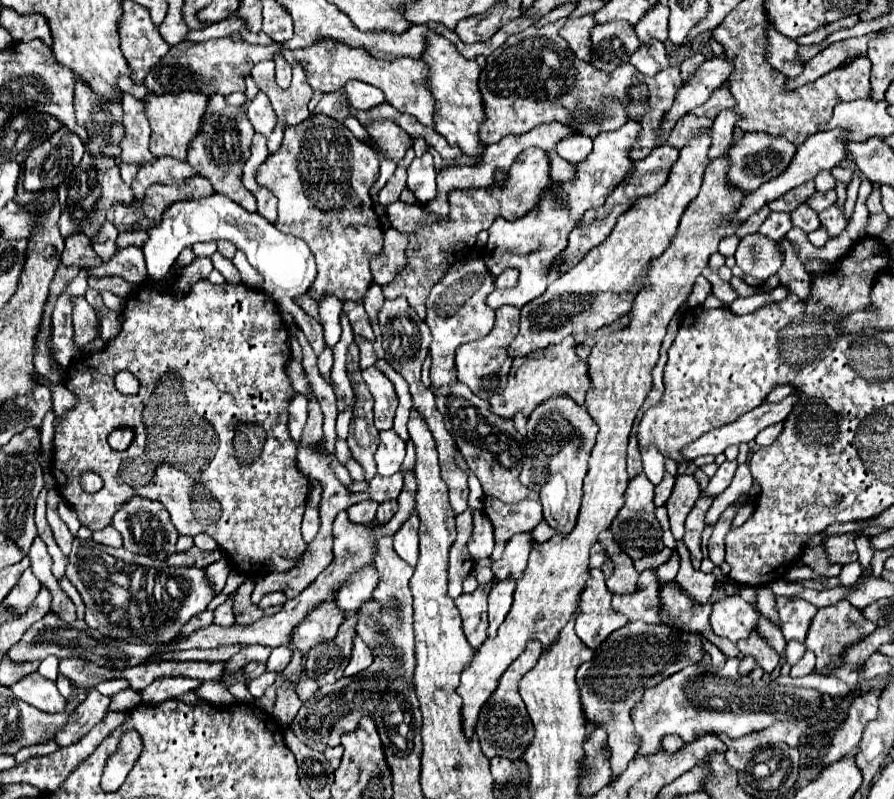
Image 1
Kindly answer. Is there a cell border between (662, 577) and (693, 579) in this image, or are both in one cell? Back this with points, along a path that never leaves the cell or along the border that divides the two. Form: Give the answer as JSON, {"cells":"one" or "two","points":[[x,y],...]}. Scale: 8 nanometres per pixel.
{"cells":"two","points":[[674,581],[675,576],[677,576],[677,572],[679,571],[680,567],[680,556],[678,552]]}

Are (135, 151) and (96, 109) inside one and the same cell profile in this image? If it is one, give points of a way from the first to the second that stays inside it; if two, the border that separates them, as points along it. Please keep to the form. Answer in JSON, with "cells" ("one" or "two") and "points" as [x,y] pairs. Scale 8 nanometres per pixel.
{"cells":"two","points":[[120,100],[122,102],[124,112],[124,125],[126,128],[125,137],[120,141],[120,145]]}

